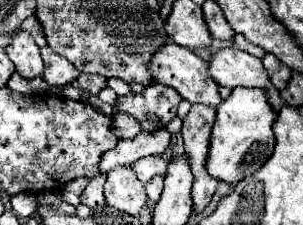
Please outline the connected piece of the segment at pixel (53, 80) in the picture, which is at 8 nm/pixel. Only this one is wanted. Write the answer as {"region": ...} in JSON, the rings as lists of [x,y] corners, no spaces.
{"region":[[[44,47],[42,49],[42,59],[44,59],[44,73],[42,73],[42,79],[56,87],[56,85],[68,85],[68,83],[74,83],[78,79],[78,69],[66,61],[64,57],[60,57],[58,53],[54,53],[50,47]]]}

